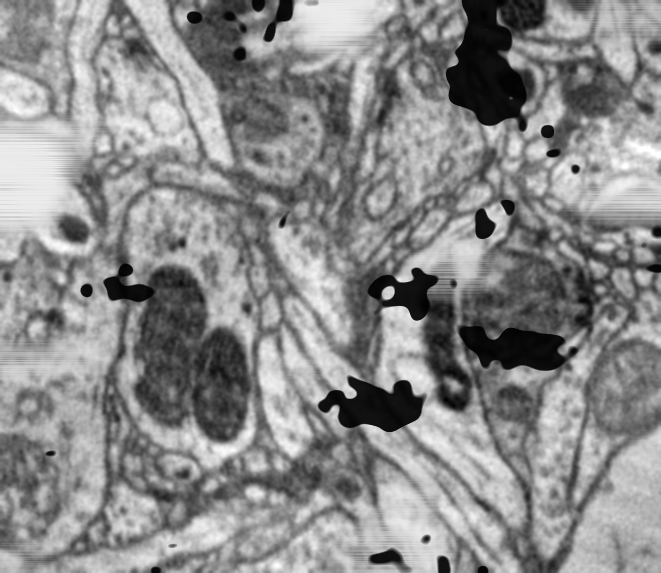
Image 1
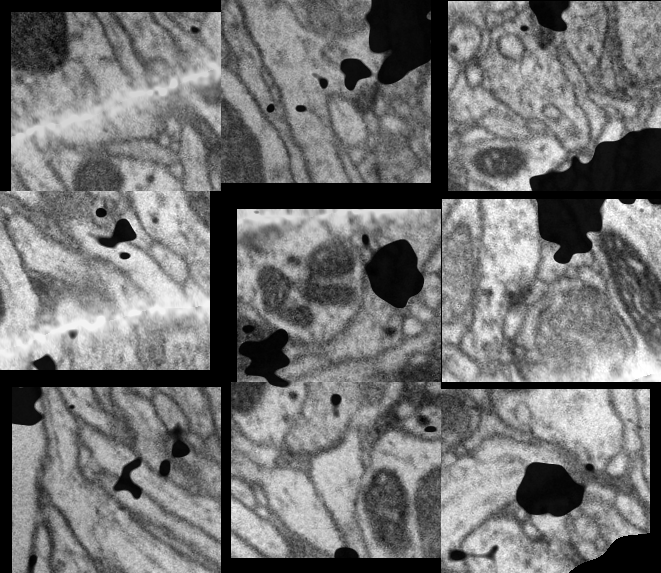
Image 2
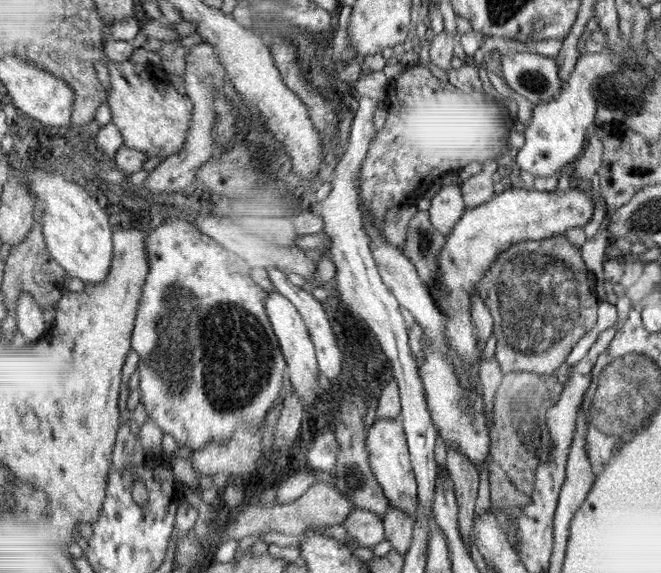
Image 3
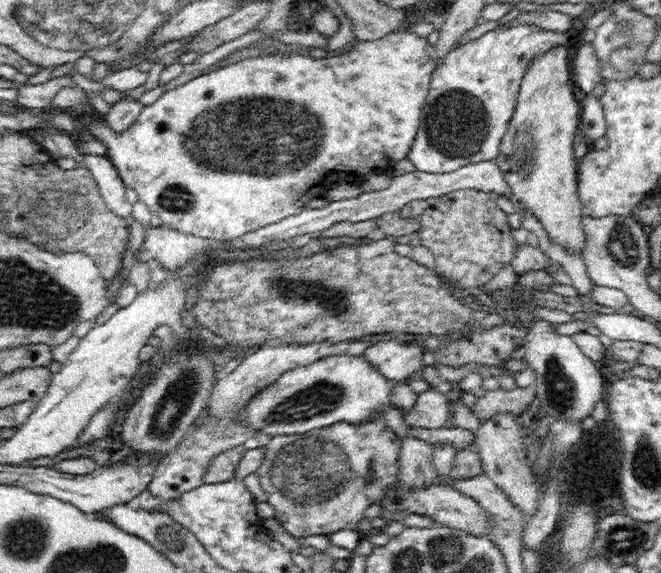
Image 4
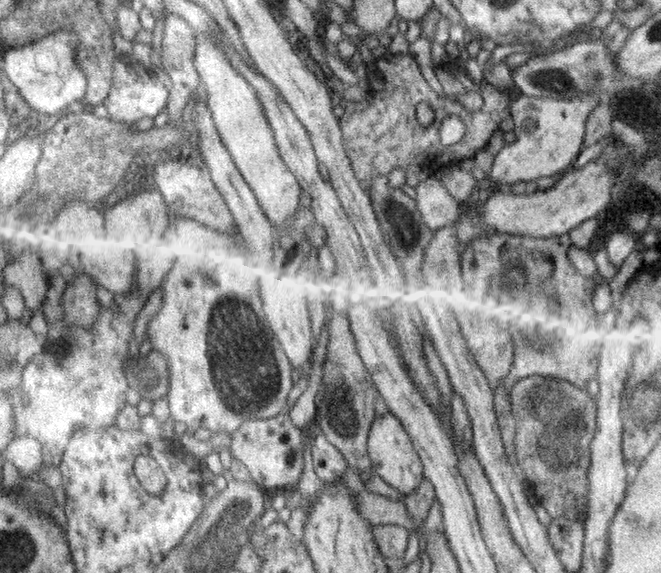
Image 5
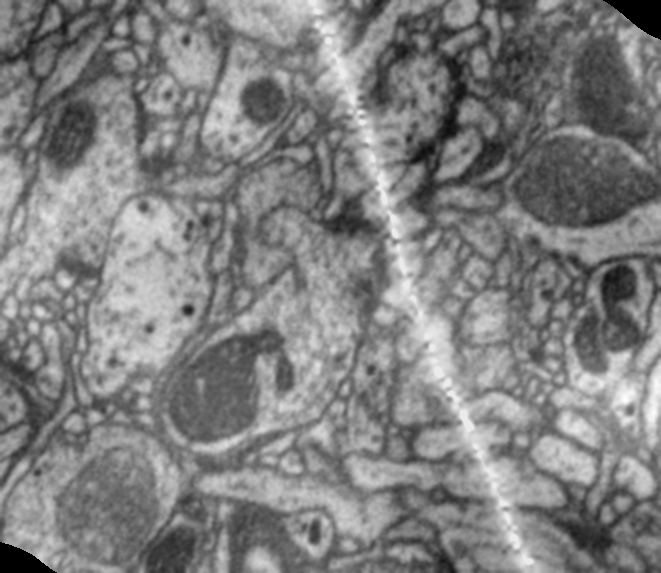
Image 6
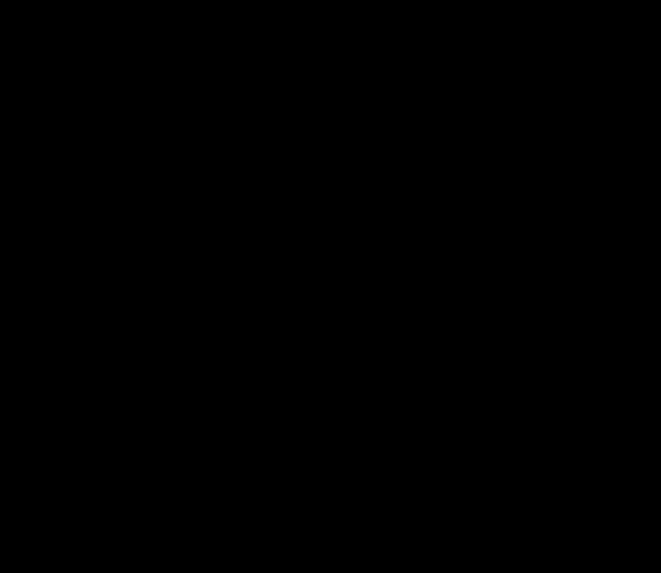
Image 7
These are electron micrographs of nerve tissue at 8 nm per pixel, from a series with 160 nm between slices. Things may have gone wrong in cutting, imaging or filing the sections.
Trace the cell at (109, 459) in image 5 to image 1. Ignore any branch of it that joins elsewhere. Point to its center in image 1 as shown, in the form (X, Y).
(130, 515)

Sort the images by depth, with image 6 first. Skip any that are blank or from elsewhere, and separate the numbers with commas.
6, 4, 2, 1, 3, 5

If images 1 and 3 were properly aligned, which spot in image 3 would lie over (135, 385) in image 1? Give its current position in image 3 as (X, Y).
(140, 381)

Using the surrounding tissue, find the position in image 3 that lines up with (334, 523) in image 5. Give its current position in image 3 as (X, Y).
(317, 521)

